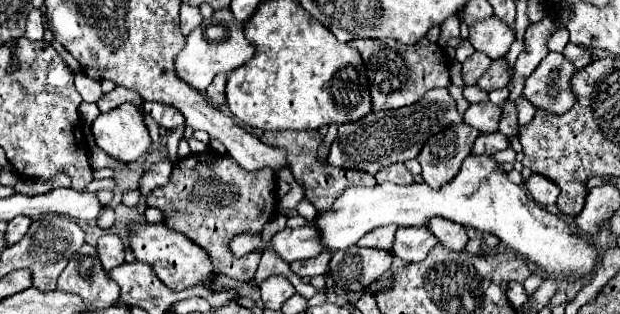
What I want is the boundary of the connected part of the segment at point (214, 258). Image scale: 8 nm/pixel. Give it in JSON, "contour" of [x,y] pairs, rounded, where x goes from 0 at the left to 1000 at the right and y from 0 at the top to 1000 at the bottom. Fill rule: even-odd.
{"contour":[[[331,481],[289,506],[279,525],[273,583],[247,602],[237,646],[266,678],[266,717],[273,729],[295,742],[315,780],[327,787],[337,806],[347,863],[363,869],[366,882],[382,895],[405,895],[421,812],[408,806],[382,825],[369,799],[369,768],[392,736],[421,742],[424,717],[444,691],[444,551],[437,538],[405,551],[389,538],[369,494]],[[276,621],[285,621],[285,634]]]}

